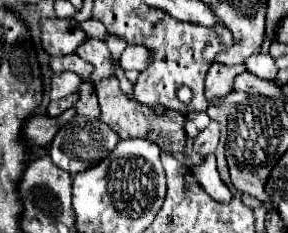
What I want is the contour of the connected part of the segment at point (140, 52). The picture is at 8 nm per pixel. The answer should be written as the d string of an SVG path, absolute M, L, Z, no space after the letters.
M127 46L121 54L121 66L123 70L143 70L147 66L149 50L143 46Z

